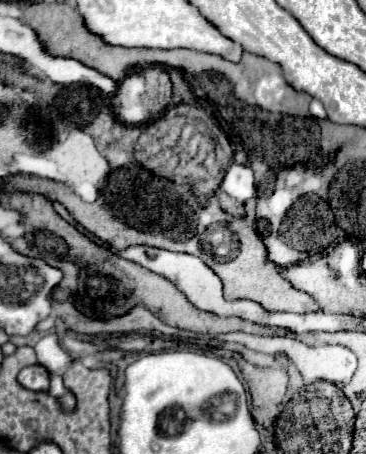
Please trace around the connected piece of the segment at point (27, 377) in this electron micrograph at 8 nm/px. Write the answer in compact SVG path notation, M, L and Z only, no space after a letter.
M43 365L23 367L17 375L17 381L21 383L21 387L31 389L31 391L47 391L49 389L49 373Z

